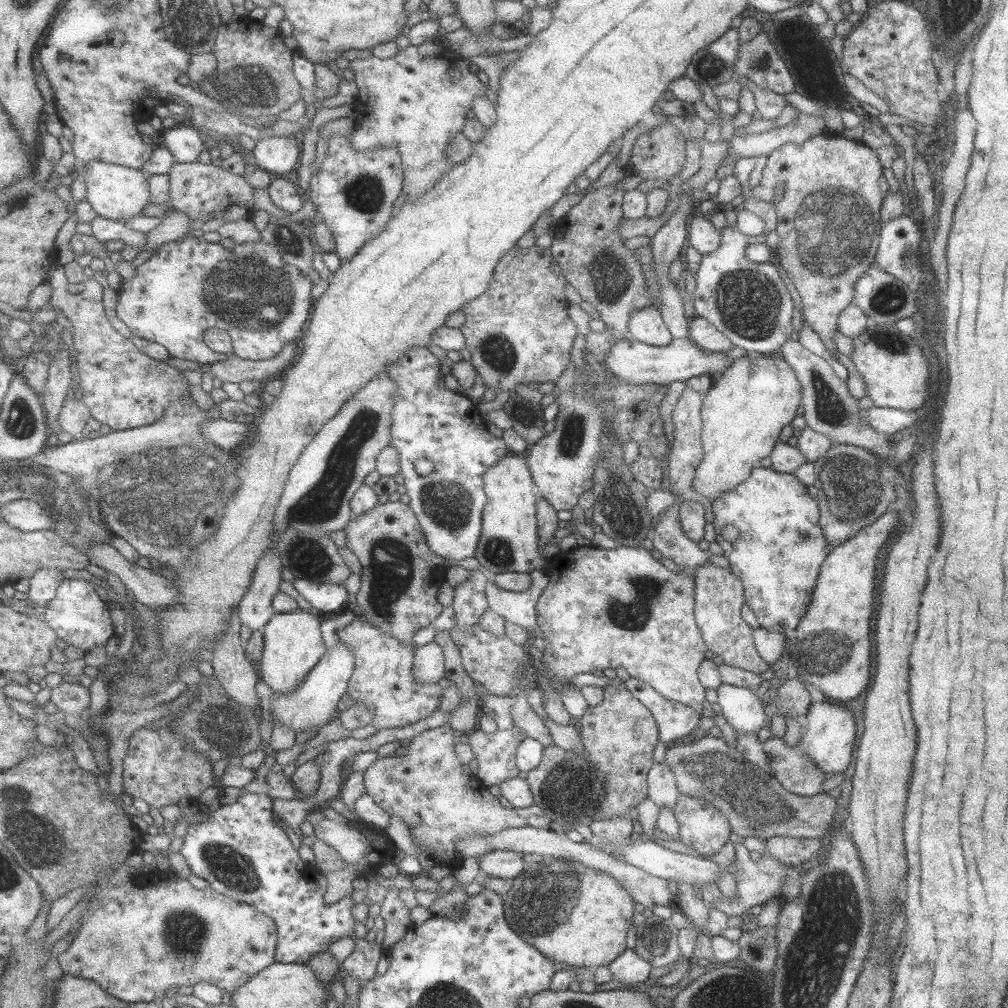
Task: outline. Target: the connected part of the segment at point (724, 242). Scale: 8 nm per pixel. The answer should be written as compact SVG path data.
M724 227L721 232L721 245L716 252L706 253L702 257L693 301L695 316L705 318L722 334L732 341L734 347L739 346L752 355L776 355L786 339L794 338L796 332L791 327L794 303L790 291L778 273L778 268L770 261L764 264L752 262L745 257L745 248L749 244L765 243L768 231L758 236L746 236L735 227Z

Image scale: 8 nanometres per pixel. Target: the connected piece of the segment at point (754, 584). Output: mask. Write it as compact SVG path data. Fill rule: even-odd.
M766 463L757 464L746 480L732 488L730 492L722 492L711 504L715 514L713 525L717 533L716 542L724 549L734 574L742 581L746 603L753 609L758 622L766 630L785 633L795 629L803 619L818 582L820 566L826 554L832 552L832 546L826 542L820 526L821 512L817 501L809 494L809 489L795 475L776 472ZM732 524L739 530L734 542L722 537L722 528Z

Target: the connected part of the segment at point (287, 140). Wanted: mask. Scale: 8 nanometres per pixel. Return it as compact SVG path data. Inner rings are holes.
M302 135L267 136L257 142L255 157L259 168L278 174L294 174L303 155Z

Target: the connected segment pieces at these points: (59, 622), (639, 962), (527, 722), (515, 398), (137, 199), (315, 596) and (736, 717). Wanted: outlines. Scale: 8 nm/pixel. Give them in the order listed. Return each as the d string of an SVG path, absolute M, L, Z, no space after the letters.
M64 579L59 588L59 595L49 602L49 606L44 612L52 628L60 635L60 639L66 641L68 645L86 650L88 653L95 649L108 647L117 636L112 612L93 585L88 580Z
M628 949L623 952L618 959L613 960L607 967L614 977L613 980L630 985L630 987L634 987L638 983L646 983L654 969L652 964L644 960L635 949Z
M524 692L518 693L518 698L512 709L512 716L516 726L523 728L530 737L534 737L546 746L556 745L545 718L542 718L530 705L530 700Z
M511 393L504 409L515 420L515 430L523 435L532 446L546 437L546 416L542 402L530 402L529 395Z
M102 161L84 165L88 167L88 171L79 177L86 181L88 201L98 215L123 222L144 215L144 210L153 204L151 180L144 170Z
M296 578L294 582L295 588L312 604L313 609L317 612L336 612L336 609L344 608L344 604L350 606L350 592L345 584L318 583L313 580Z
M722 683L717 688L718 701L720 704L720 712L727 722L732 725L732 728L736 732L756 732L760 728L764 728L767 724L767 718L770 714L769 710L766 710L762 705L762 701L759 699L759 693L754 692L748 688L742 688L739 686L732 686L731 684Z

